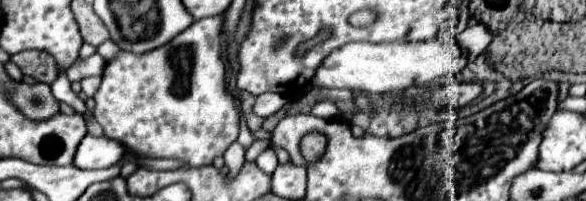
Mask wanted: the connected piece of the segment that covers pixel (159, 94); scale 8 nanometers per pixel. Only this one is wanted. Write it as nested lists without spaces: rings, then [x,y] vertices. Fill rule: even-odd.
[[[211,16],[211,18],[201,18],[201,20],[195,20],[185,32],[181,32],[177,38],[173,38],[169,44],[157,48],[157,50],[151,50],[147,54],[133,54],[133,52],[125,52],[121,50],[111,62],[107,62],[105,66],[105,72],[103,72],[103,78],[101,78],[101,86],[95,94],[95,120],[103,126],[103,132],[107,138],[111,140],[117,140],[125,146],[129,146],[133,152],[137,152],[139,156],[145,156],[145,158],[179,158],[179,160],[185,160],[189,162],[191,168],[197,168],[197,166],[207,166],[213,162],[215,156],[221,156],[227,148],[237,140],[239,135],[239,123],[240,123],[240,111],[235,106],[235,100],[231,94],[225,92],[225,86],[223,86],[223,74],[225,74],[225,68],[223,68],[223,62],[221,62],[221,46],[219,46],[219,32],[221,32],[221,26],[223,26],[223,16]]]

